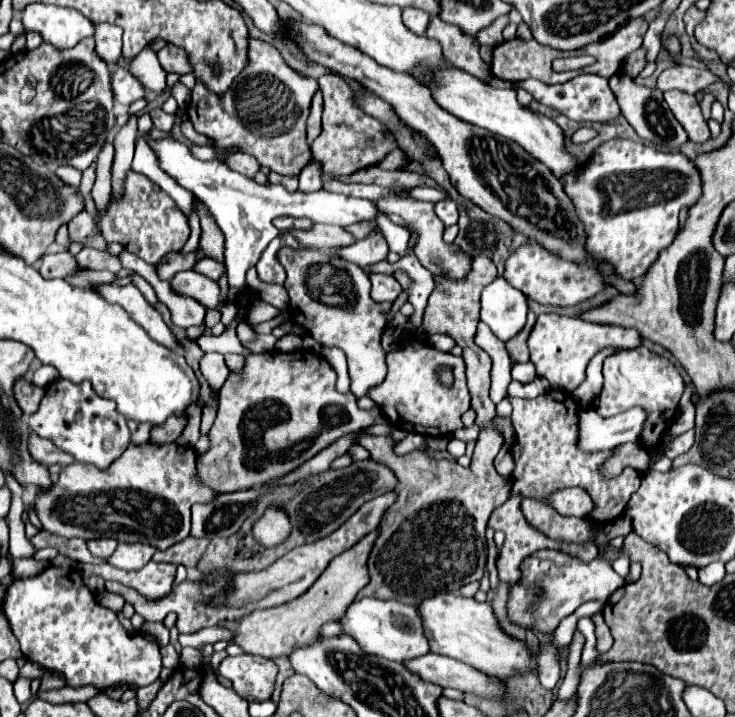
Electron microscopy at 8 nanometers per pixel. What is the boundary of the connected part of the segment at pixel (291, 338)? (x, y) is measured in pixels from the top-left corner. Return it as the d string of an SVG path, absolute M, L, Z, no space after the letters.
M284 335L284 337L280 337L278 341L276 341L276 349L278 351L296 351L296 349L300 349L302 347L302 339L298 337L298 335Z

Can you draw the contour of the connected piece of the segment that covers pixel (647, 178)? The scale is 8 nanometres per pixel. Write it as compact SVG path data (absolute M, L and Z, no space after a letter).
M612 139L584 163L584 175L568 179L564 189L584 219L588 251L612 263L624 279L634 281L648 271L660 251L672 245L680 229L680 211L690 209L702 197L702 179L694 161L684 153L664 153L644 143Z

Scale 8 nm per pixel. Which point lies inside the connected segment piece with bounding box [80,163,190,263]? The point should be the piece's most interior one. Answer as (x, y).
(144, 219)

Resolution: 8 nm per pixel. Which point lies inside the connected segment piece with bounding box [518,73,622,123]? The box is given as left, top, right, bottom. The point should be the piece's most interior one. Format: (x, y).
(587, 97)

